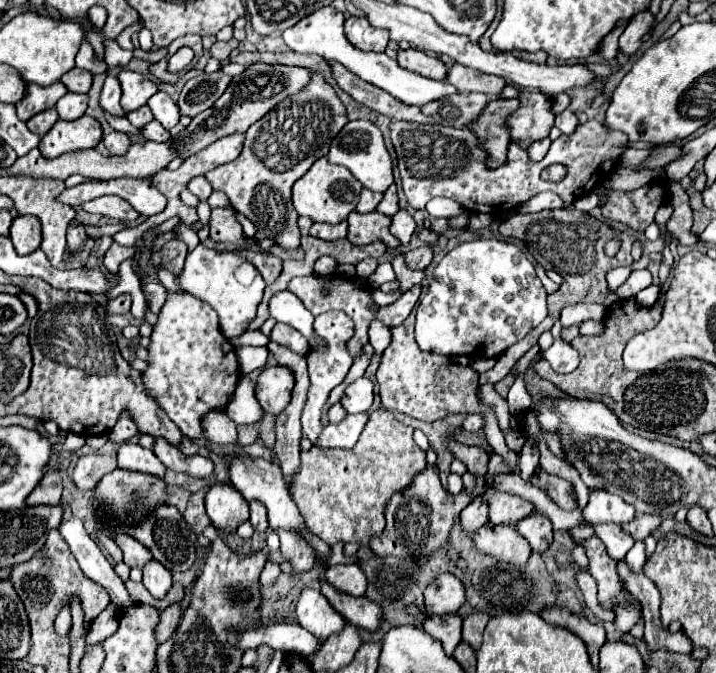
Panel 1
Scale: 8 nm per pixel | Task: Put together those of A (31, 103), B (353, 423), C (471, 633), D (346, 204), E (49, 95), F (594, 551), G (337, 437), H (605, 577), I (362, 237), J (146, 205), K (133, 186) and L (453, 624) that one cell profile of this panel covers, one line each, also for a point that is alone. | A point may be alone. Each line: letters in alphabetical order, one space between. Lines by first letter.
A E
B G
C
D
F H
I
J K
L

